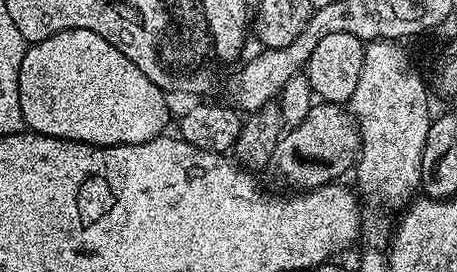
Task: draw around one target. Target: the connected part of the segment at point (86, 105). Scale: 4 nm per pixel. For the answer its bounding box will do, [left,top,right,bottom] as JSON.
[18,30,168,148]

